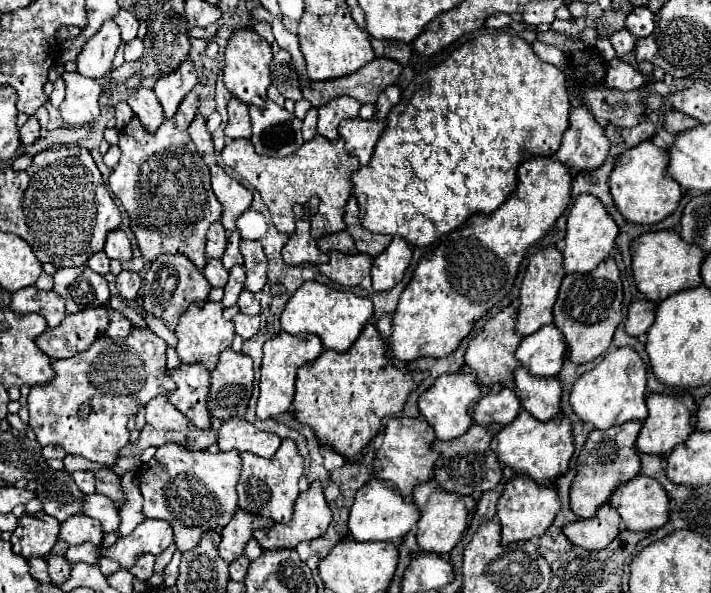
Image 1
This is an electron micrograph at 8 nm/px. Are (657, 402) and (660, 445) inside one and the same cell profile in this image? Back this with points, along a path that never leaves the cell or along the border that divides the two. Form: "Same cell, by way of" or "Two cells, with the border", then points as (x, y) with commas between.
Same cell, by way of (667, 425)

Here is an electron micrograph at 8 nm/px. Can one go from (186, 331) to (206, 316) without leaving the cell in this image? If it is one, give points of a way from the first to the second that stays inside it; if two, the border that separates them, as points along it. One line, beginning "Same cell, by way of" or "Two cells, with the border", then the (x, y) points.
Same cell, by way of (191, 319)

